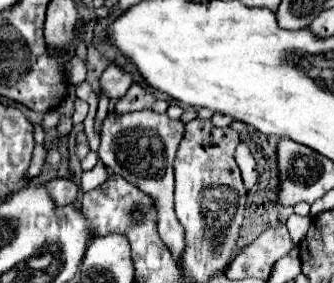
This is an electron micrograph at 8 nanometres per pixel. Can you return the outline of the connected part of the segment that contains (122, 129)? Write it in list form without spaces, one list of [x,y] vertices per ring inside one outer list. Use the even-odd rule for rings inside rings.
[[[139,110],[123,116],[107,114],[101,128],[99,146],[99,158],[107,166],[107,170],[123,176],[153,200],[157,210],[159,236],[177,262],[179,252],[183,250],[183,226],[179,224],[173,210],[173,158],[181,138],[183,138],[181,120],[169,120],[167,114],[157,114],[153,110]]]

